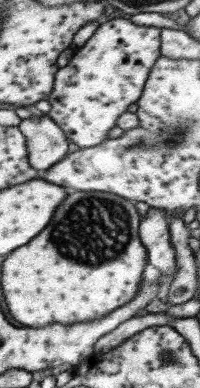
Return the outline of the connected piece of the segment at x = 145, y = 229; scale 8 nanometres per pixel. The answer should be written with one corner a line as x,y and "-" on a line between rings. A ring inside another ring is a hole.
149,208
138,224
138,235
146,250
147,263
155,267
161,276
174,276
178,271
175,251
170,243
170,234
164,210

